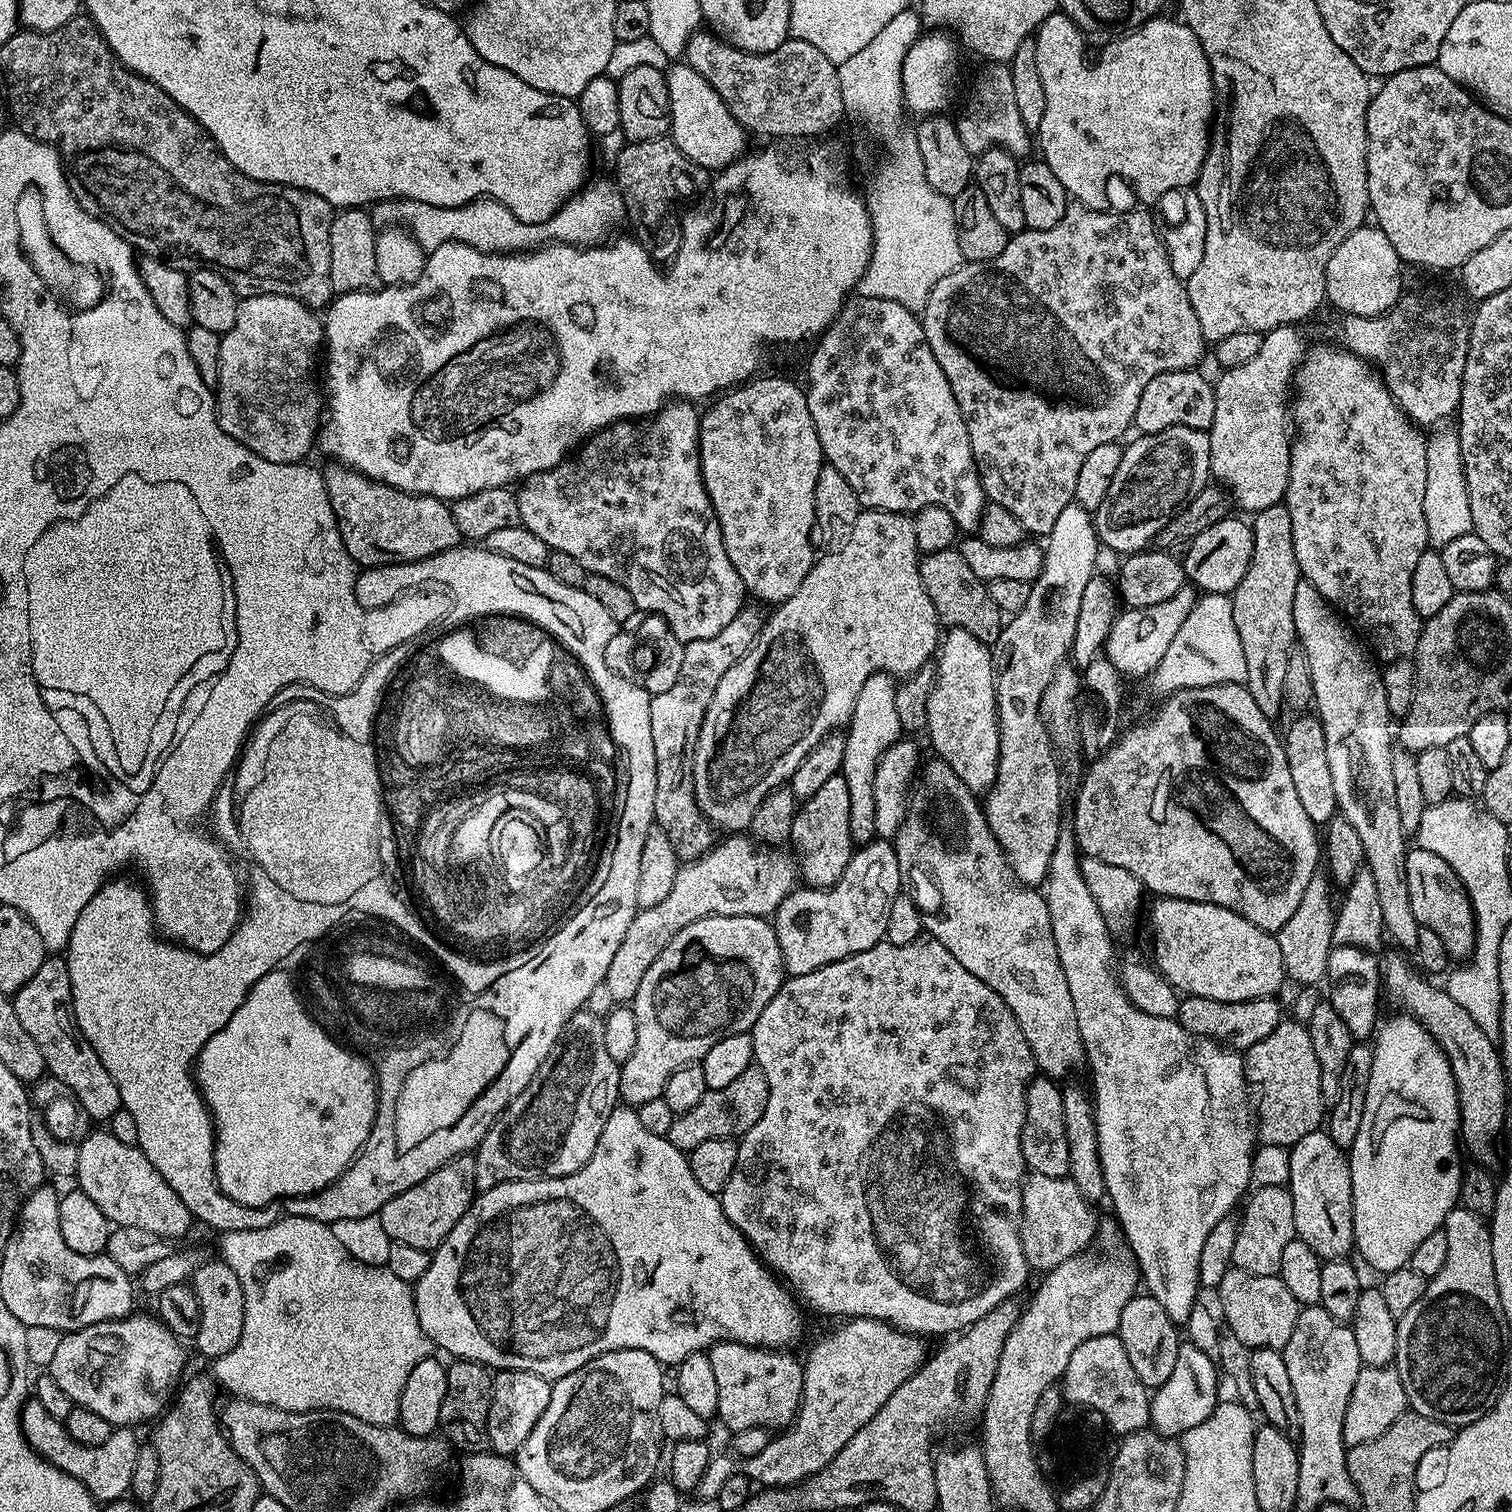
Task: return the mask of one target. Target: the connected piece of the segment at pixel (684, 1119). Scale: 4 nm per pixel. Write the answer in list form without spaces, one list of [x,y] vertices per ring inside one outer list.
[[[758,1067],[747,1068],[734,1078],[734,1082],[721,1088],[709,1088],[706,1094],[698,1101],[698,1106],[679,1113],[670,1126],[667,1138],[679,1152],[689,1153],[701,1142],[710,1138],[726,1138],[727,1140],[739,1138],[762,1118],[762,1110],[766,1110],[766,1102],[770,1098],[770,1086],[766,1082],[766,1074]]]

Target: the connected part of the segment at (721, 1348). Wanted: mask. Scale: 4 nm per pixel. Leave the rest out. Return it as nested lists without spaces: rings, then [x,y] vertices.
[[[721,1340],[719,1344],[714,1344],[707,1349],[707,1353],[718,1385],[716,1416],[728,1427],[729,1433],[751,1428],[783,1430],[795,1420],[796,1413],[800,1410],[800,1399],[804,1389],[804,1365],[799,1359],[795,1360],[791,1356],[791,1351],[739,1344],[733,1340]]]

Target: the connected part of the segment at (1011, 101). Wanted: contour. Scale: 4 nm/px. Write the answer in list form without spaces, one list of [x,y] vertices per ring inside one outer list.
[[[988,62],[983,66],[985,68],[972,80],[972,89],[968,92],[968,101],[965,102],[964,109],[961,110],[960,116],[955,117],[958,138],[962,138],[966,150],[973,154],[991,148],[1005,148],[1014,157],[1027,157],[1031,148],[1033,151],[1034,136],[1028,131],[1026,122],[1022,122],[1022,114],[1018,112],[1012,69],[1004,62]]]

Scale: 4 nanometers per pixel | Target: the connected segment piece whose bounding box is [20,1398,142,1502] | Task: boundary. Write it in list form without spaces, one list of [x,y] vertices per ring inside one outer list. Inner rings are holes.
[[[35,1398],[29,1399],[20,1410],[20,1428],[28,1445],[46,1462],[58,1466],[70,1478],[78,1478],[82,1486],[97,1502],[118,1500],[129,1495],[132,1479],[134,1478],[134,1462],[138,1462],[138,1450],[142,1447],[142,1440],[135,1436],[133,1429],[128,1426],[113,1427],[110,1438],[102,1442],[102,1446],[84,1446],[70,1436],[64,1421],[49,1414],[46,1406]]]

